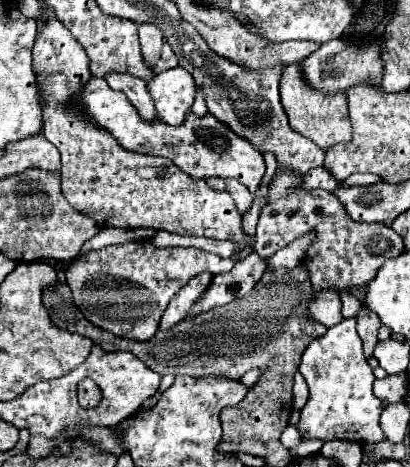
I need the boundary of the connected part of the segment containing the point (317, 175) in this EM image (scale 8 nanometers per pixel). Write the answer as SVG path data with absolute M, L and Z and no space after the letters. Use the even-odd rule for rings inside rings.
M316 168L316 170L310 170L306 176L302 176L302 184L298 184L296 188L302 188L302 190L314 190L314 188L324 188L328 192L334 192L338 188L338 184L334 182L334 178L330 178L328 170L326 168Z

